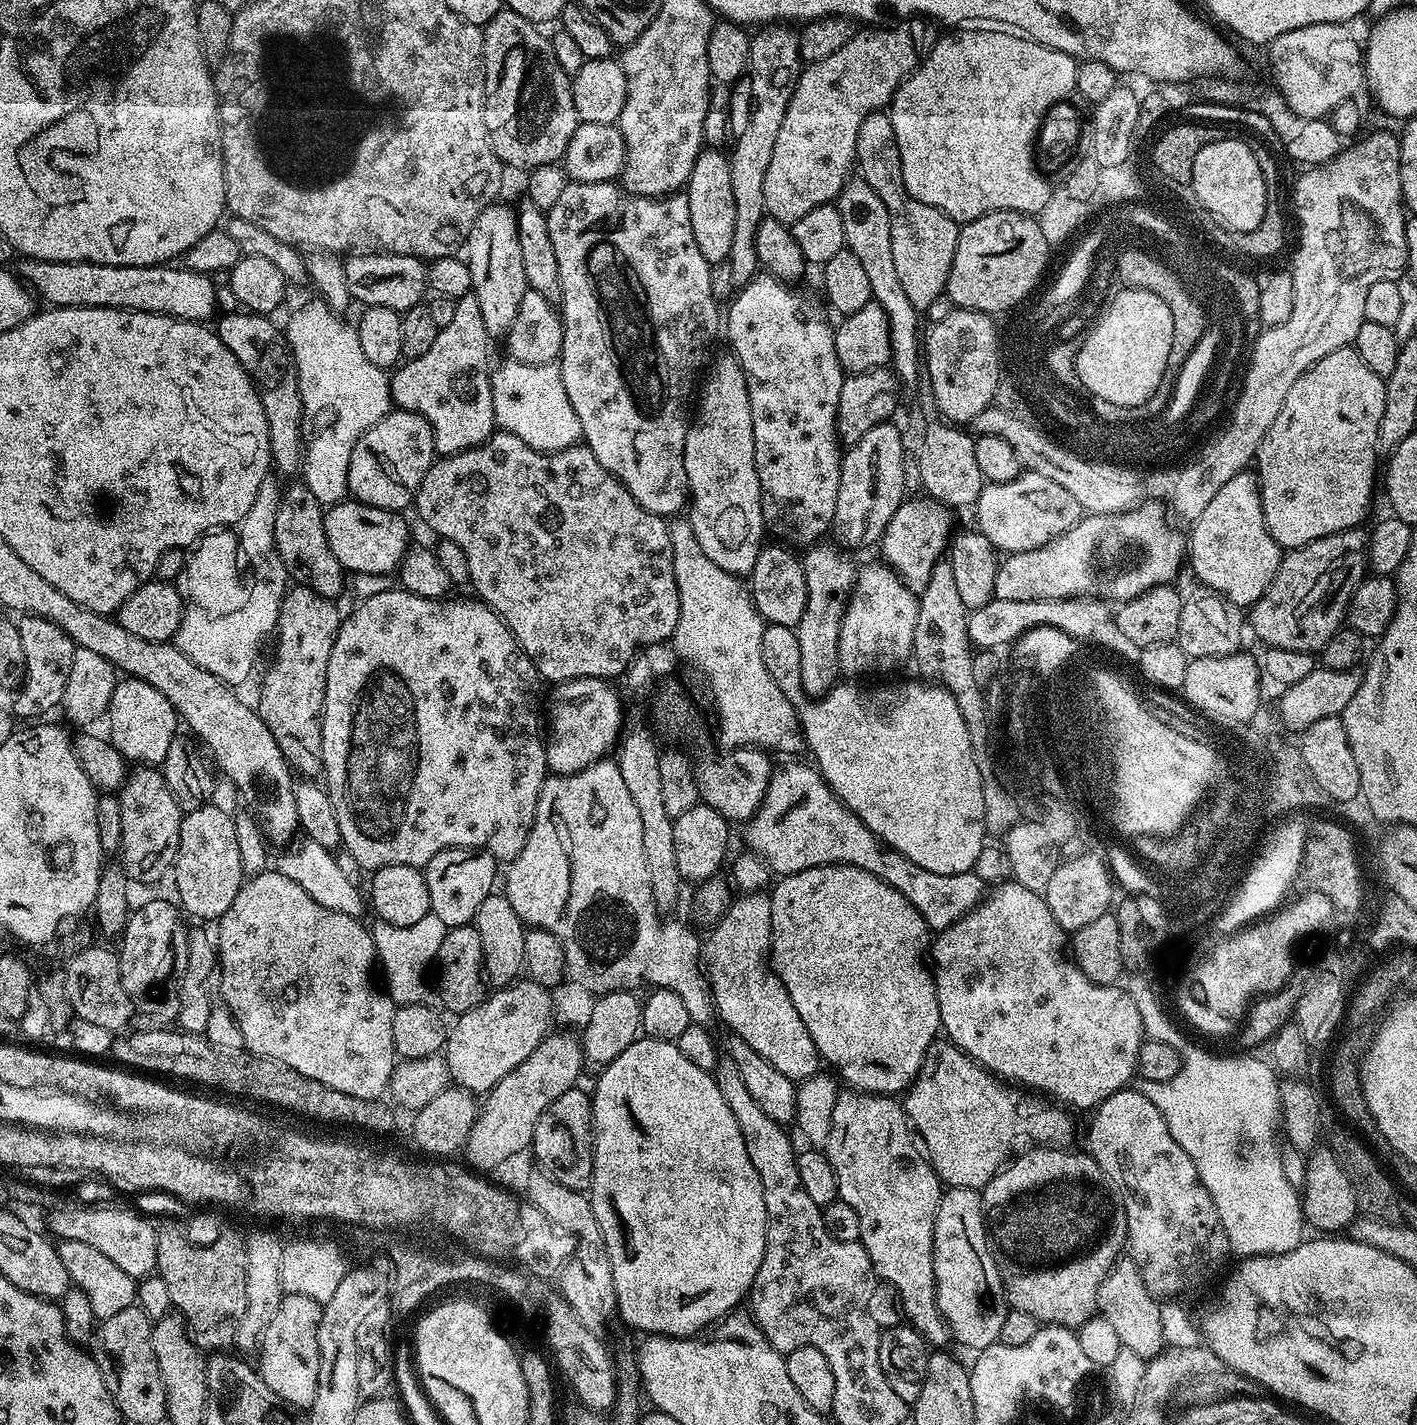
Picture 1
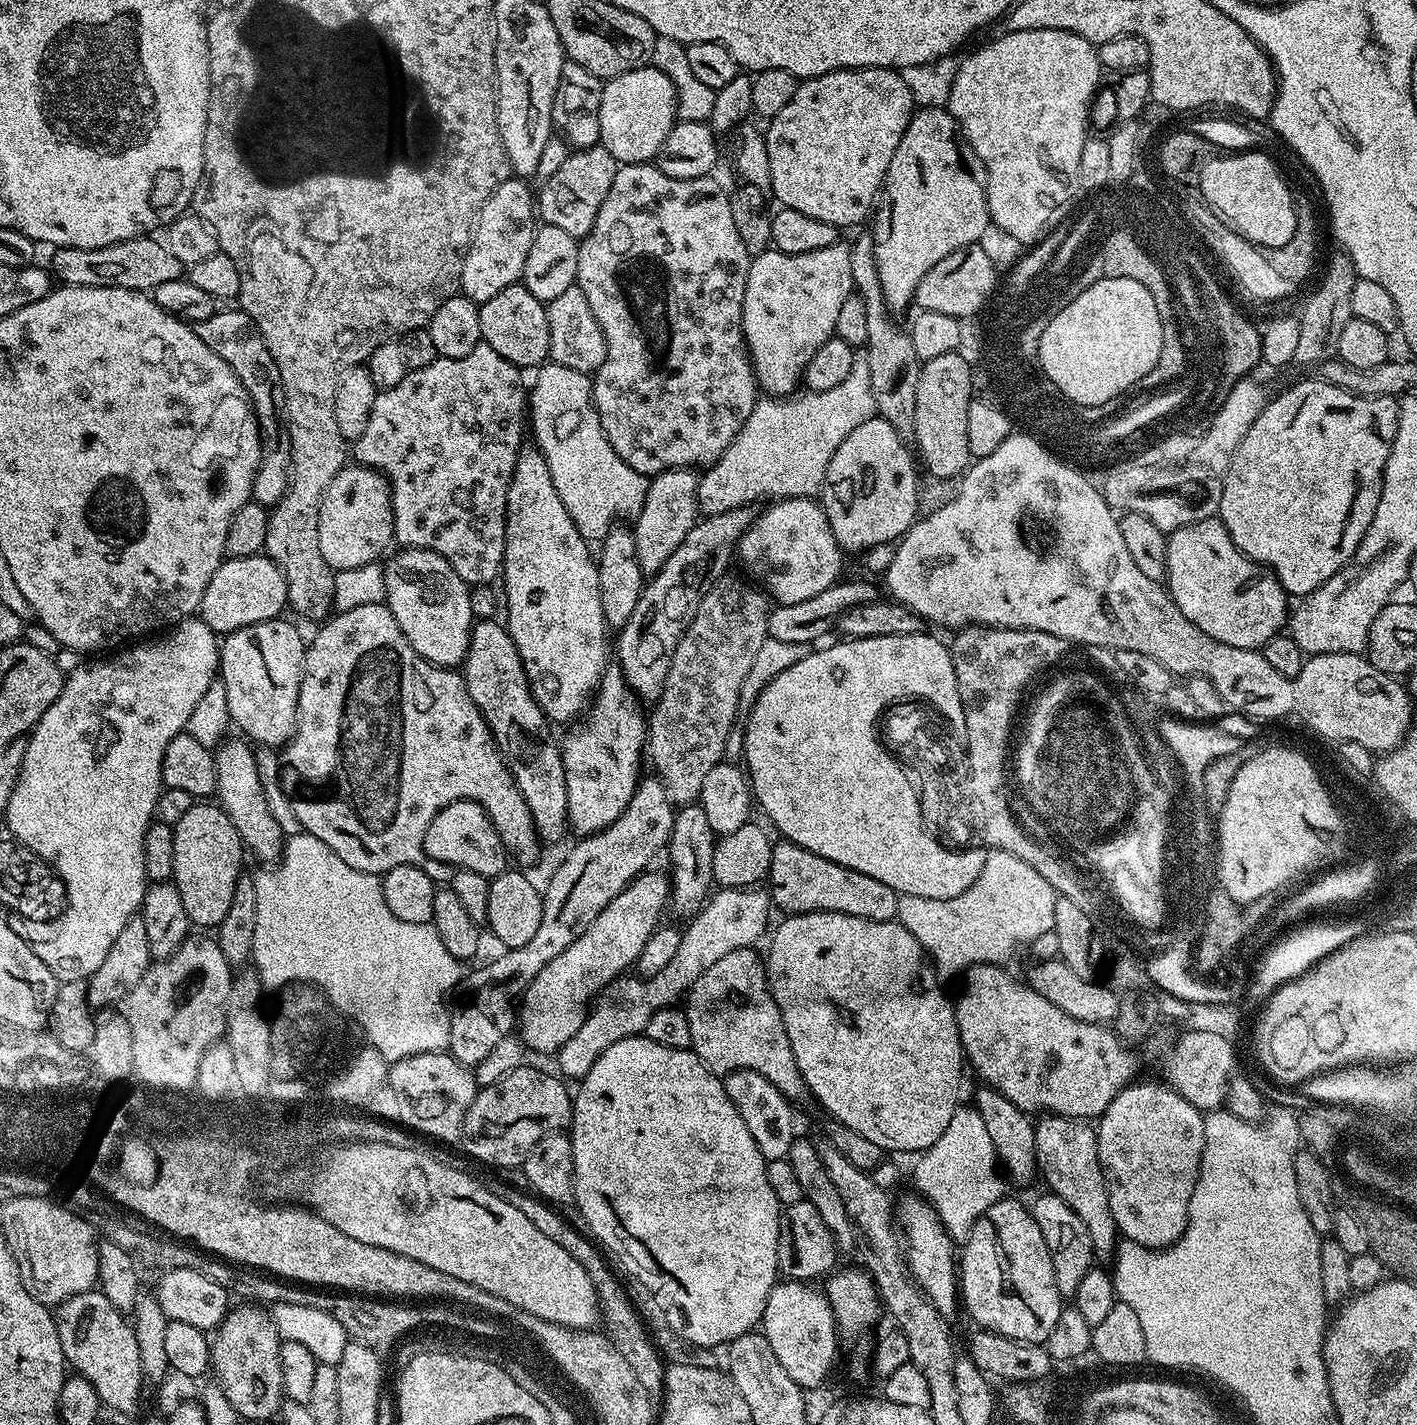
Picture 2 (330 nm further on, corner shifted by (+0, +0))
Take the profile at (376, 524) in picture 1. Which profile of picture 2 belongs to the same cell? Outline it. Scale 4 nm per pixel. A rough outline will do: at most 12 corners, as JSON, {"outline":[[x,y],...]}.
{"outline":[[401,547],[384,600],[406,642],[463,665],[470,585],[442,554]]}

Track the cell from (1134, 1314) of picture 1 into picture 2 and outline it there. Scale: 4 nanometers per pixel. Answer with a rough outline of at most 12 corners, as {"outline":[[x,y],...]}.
{"outline":[[1044,1114],[1036,1166],[1086,1222],[1097,1261],[1118,1243],[1096,1130]]}

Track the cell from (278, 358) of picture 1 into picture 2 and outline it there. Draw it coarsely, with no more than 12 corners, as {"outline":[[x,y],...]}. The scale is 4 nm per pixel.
{"outline":[[216,310],[198,338],[238,374],[260,424],[252,500],[292,479],[284,387],[252,319]]}

